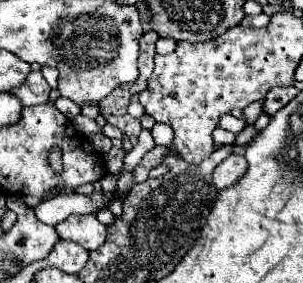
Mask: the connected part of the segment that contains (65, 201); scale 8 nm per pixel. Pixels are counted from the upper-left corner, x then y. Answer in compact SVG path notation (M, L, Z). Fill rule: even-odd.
M93 191L91 195L79 195L79 193L65 193L57 195L49 201L41 201L31 211L41 223L57 225L65 221L69 215L97 215L101 209L107 209L109 203L115 199L115 191Z

